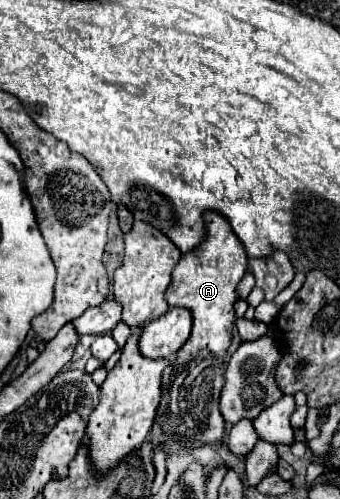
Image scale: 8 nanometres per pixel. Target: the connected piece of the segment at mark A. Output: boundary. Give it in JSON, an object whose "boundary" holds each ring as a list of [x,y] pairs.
{"boundary":[[[214,211],[206,213],[206,243],[192,253],[182,255],[174,269],[174,281],[166,293],[170,307],[184,305],[192,309],[192,335],[178,351],[176,359],[164,371],[162,401],[154,419],[150,437],[154,447],[164,445],[166,453],[178,451],[188,441],[220,443],[224,435],[224,419],[220,415],[220,389],[224,385],[224,355],[230,345],[232,321],[236,319],[234,303],[238,301],[236,285],[248,271],[242,241],[230,231],[230,223]]]}

